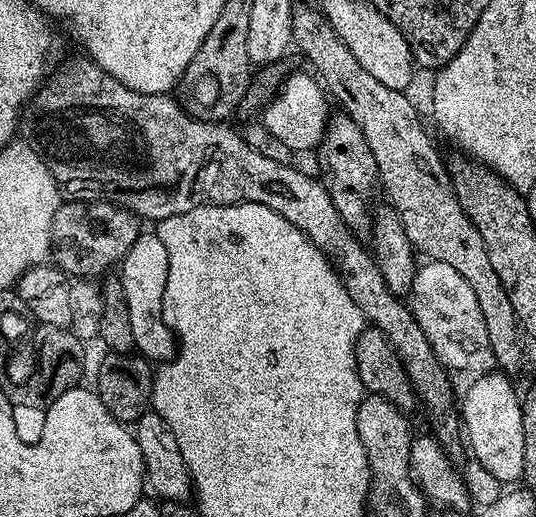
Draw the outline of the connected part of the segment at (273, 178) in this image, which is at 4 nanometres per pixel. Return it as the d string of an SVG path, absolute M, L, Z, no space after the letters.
M90 59L83 60L66 66L56 78L53 76L47 83L41 84L26 109L27 120L28 117L32 120L32 129L36 132L30 138L30 144L52 170L61 190L68 192L69 189L72 192L69 194L72 195L100 195L103 194L100 193L103 189L108 193L117 193L118 196L125 197L120 198L123 199L124 208L136 214L137 218L145 222L152 221L151 223L165 221L203 205L258 203L262 207L270 207L270 211L278 211L282 219L298 227L298 231L306 234L328 256L329 261L336 266L340 278L344 280L346 291L350 291L350 299L358 303L365 322L384 332L386 339L404 362L404 370L408 372L419 404L422 409L424 405L432 420L431 436L435 437L437 443L453 459L459 459L466 453L466 445L462 440L462 418L458 412L458 393L452 390L449 370L434 355L411 308L401 298L394 296L386 279L382 279L380 268L376 266L376 258L365 247L361 238L350 227L346 227L342 215L338 215L338 207L330 203L330 195L324 184L313 174L311 177L310 174L295 169L295 164L283 165L274 163L274 159L266 159L266 155L254 151L254 147L250 147L250 143L246 143L243 136L237 130L235 133L228 123L197 121L175 96L130 91L130 87L118 83L114 75L102 71L102 67L98 67Z

